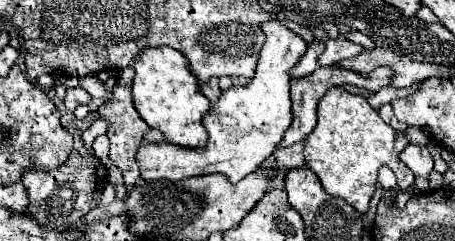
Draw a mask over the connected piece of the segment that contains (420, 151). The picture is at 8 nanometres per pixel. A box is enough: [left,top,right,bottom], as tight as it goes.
[399,145,433,177]

